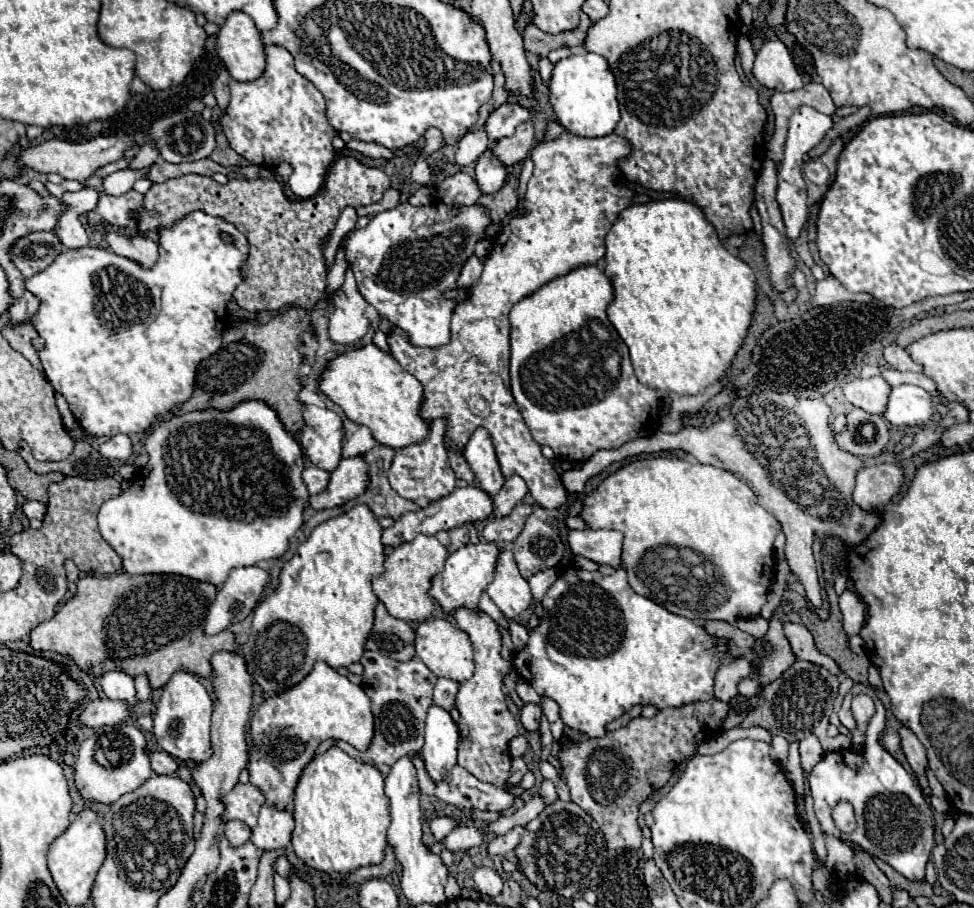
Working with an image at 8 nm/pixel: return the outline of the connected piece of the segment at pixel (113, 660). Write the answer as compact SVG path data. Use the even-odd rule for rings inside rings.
M118 573L118 575L106 575L106 577L86 575L78 579L76 595L68 599L50 621L44 621L30 631L30 645L38 653L52 651L52 653L66 655L74 661L78 669L96 677L116 669L122 669L130 677L146 675L152 689L164 687L176 669L194 673L198 677L210 677L212 667L210 667L208 649L210 649L210 655L220 649L236 651L232 633L226 631L226 633L208 637L202 631L204 615L210 603L214 601L214 597L216 597L214 585L192 581L182 575L132 575L132 573Z

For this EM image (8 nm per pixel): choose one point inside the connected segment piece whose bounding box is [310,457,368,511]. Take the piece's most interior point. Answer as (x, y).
(348, 480)

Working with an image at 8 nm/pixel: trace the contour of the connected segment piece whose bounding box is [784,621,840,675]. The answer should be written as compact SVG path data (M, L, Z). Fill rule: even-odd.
M786 621L784 623L784 635L790 643L790 649L796 657L802 657L804 661L810 661L814 665L822 665L826 667L832 675L840 675L840 669L838 665L834 663L834 659L830 659L828 655L822 655L816 645L814 645L814 639L812 639L812 633L804 627L804 625L796 625L796 623L790 623Z

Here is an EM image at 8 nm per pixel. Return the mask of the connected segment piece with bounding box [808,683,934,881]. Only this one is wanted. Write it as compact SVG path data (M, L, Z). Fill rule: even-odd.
M854 683L854 687L846 693L844 703L838 711L840 723L847 729L854 728L854 717L851 713L852 697L856 693L866 693L876 703L876 713L868 725L866 741L862 751L842 749L826 753L824 759L816 763L816 767L808 775L808 783L812 789L814 811L820 821L822 831L834 835L838 839L854 841L872 857L882 859L894 871L904 875L906 879L924 879L924 865L928 863L930 851L934 847L934 815L932 809L922 795L920 787L914 783L912 775L878 743L878 735L884 731L884 705L880 703L876 691L868 685ZM848 801L856 813L856 831L842 833L832 819L832 809L836 803ZM928 815L930 815L930 847L928 847Z

